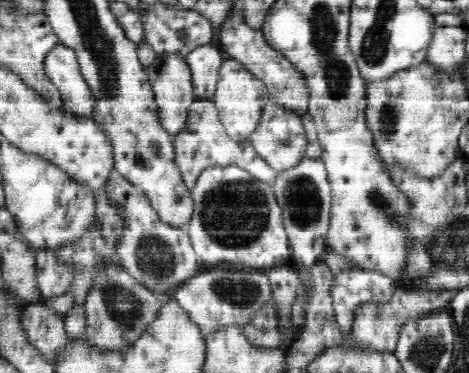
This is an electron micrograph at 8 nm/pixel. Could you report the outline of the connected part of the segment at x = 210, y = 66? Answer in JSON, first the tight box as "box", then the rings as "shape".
{"box":[185,44,224,100],"shape":[[[212,44],[195,48],[192,53],[188,53],[185,57],[191,71],[194,97],[200,100],[210,100],[214,95],[220,67],[224,61],[222,50]]]}

